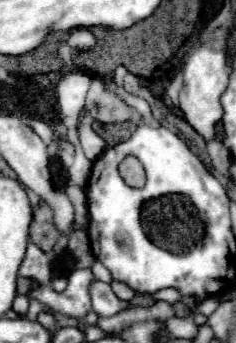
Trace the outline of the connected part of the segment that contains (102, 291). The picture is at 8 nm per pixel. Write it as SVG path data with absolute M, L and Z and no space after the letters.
M93 282L91 296L93 296L93 310L99 316L113 316L113 314L117 314L129 306L127 302L119 300L113 294L111 285L105 282Z

